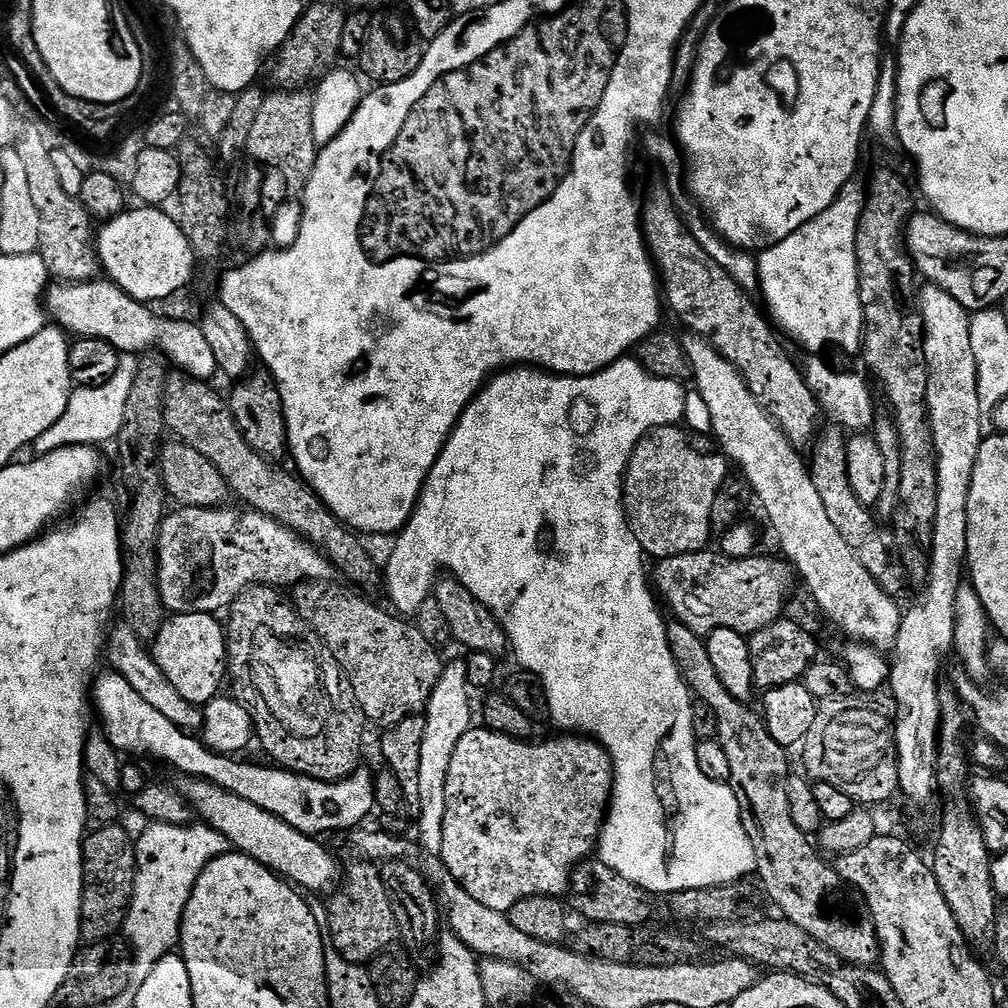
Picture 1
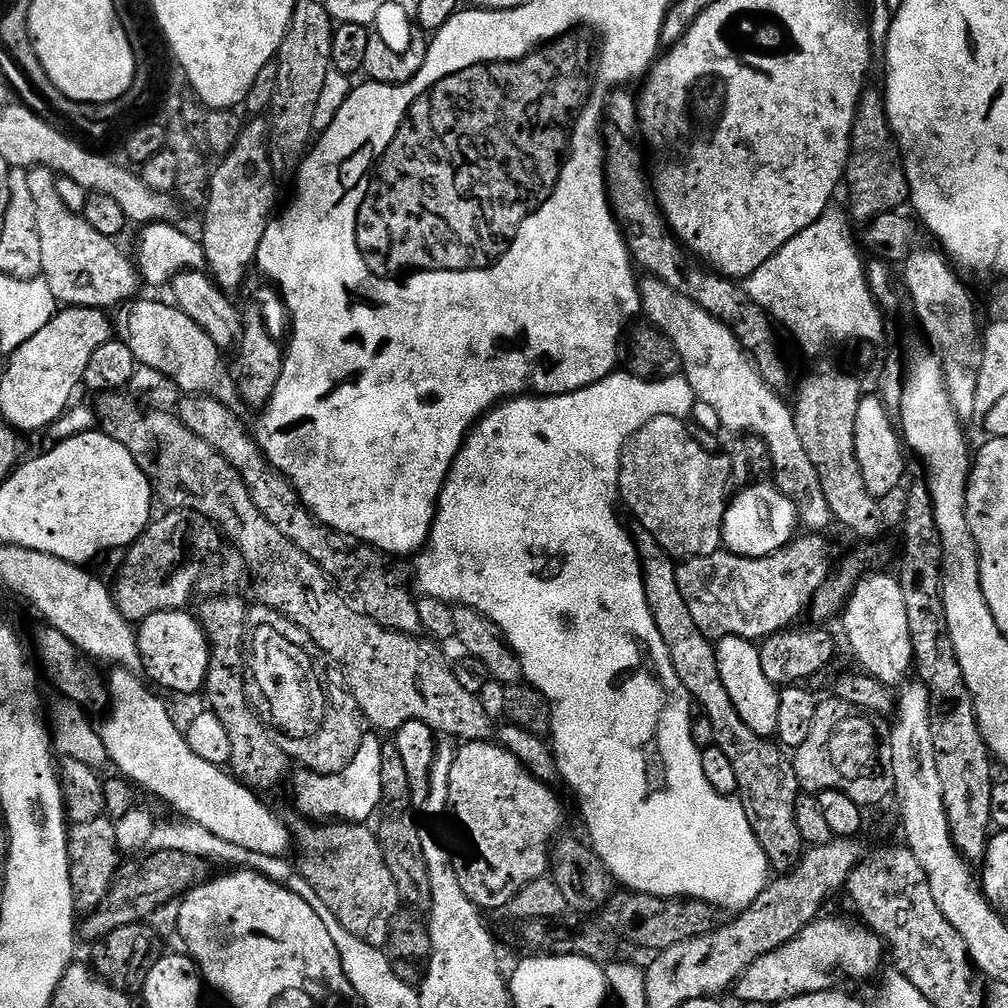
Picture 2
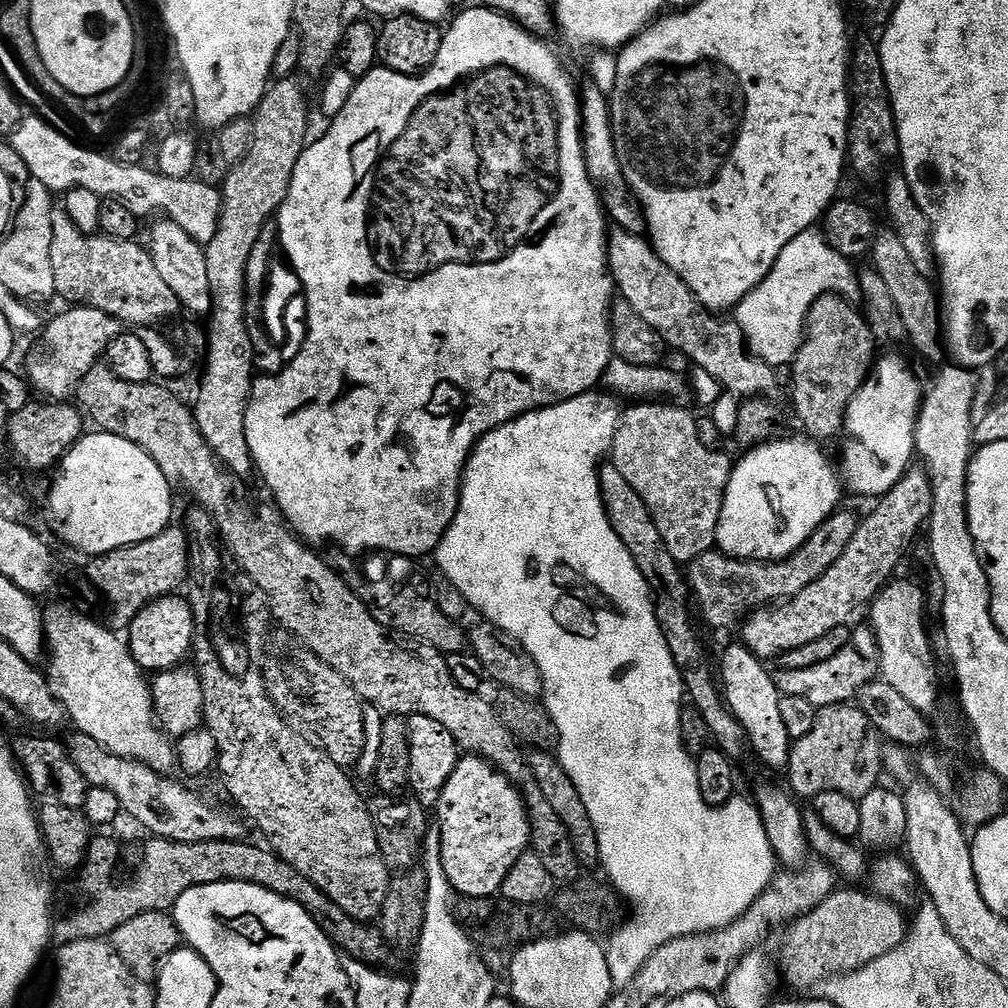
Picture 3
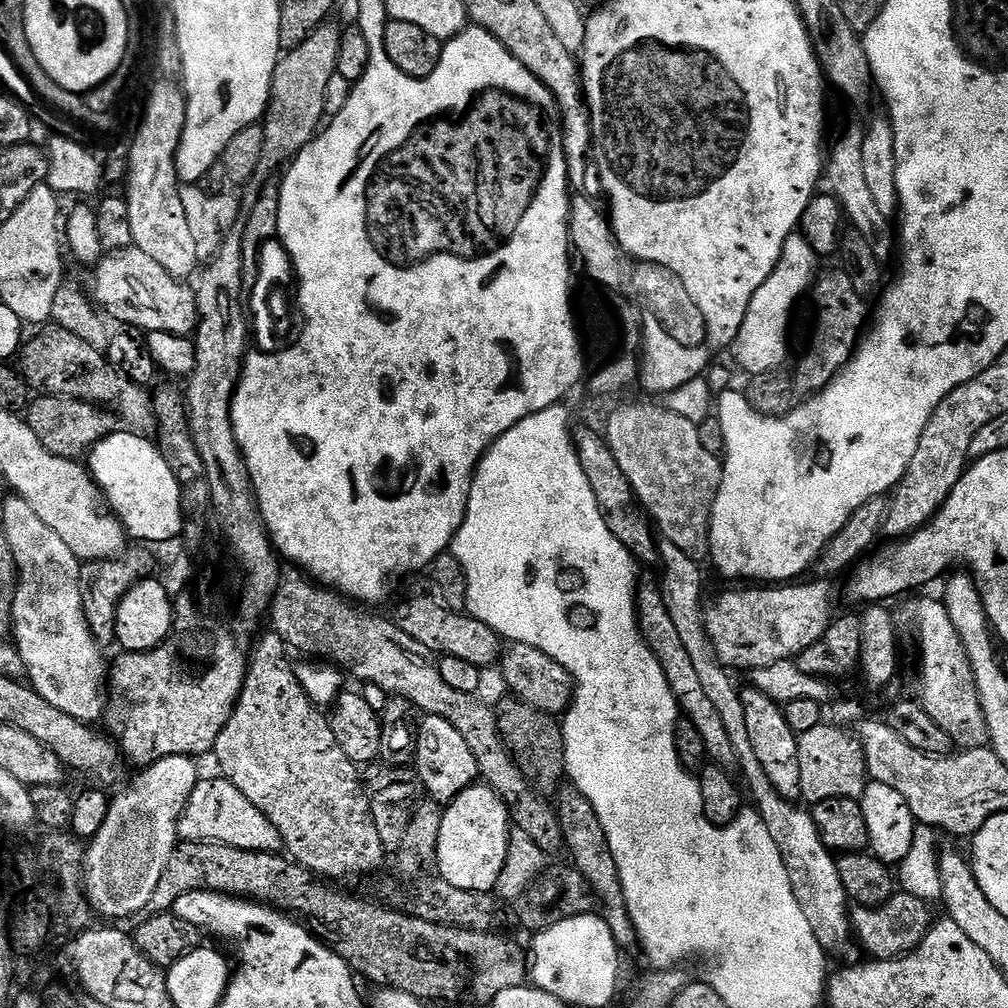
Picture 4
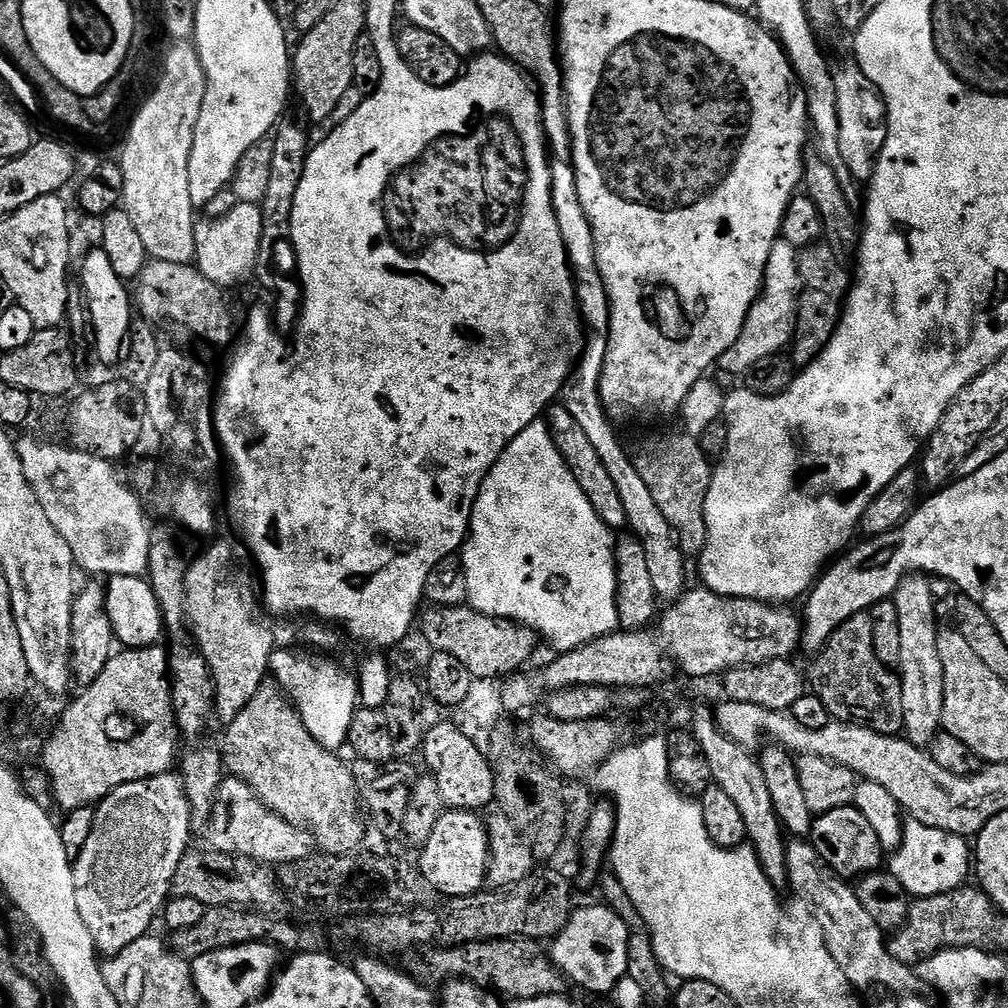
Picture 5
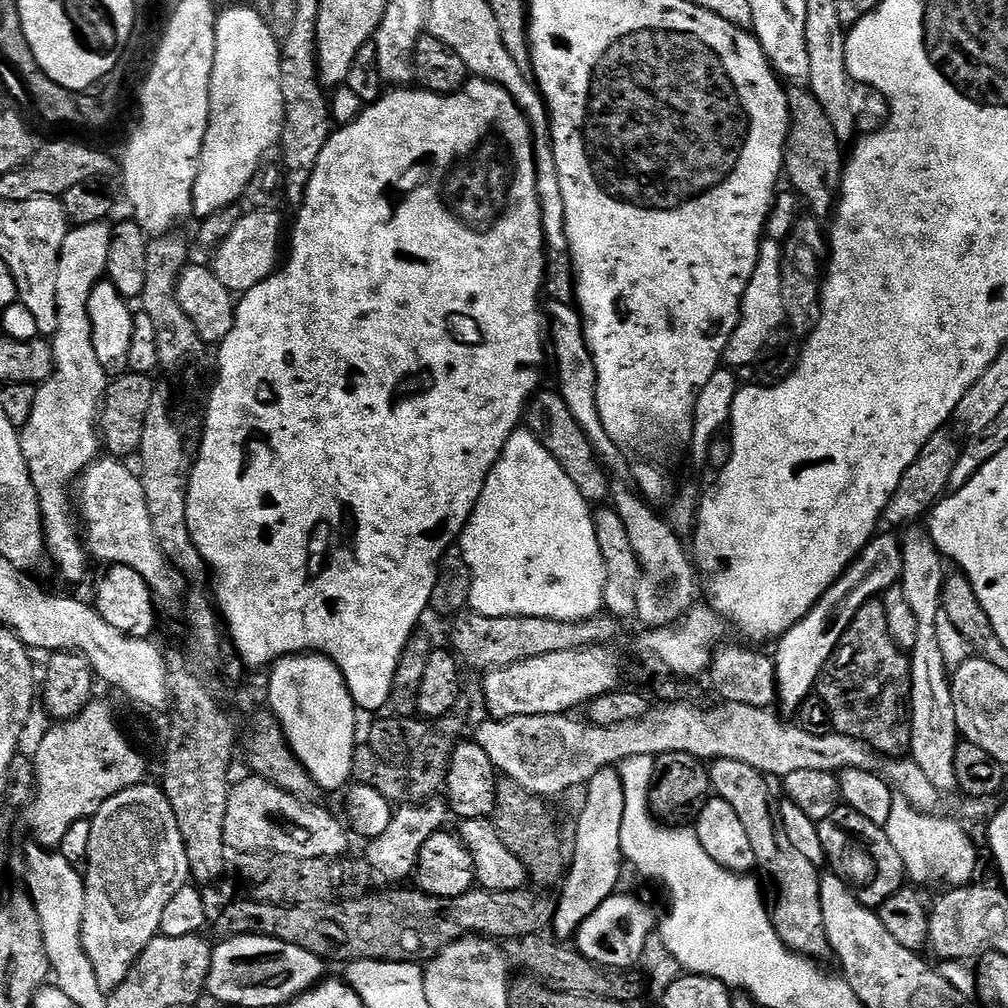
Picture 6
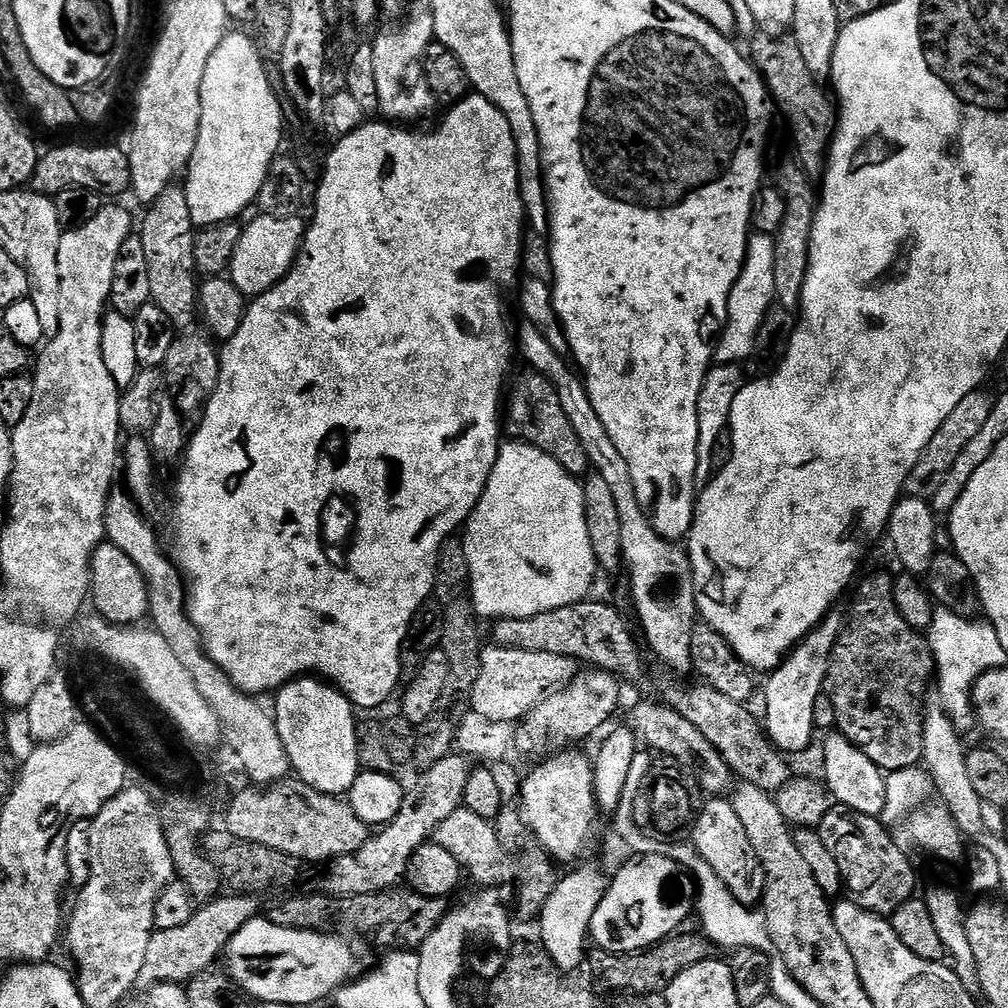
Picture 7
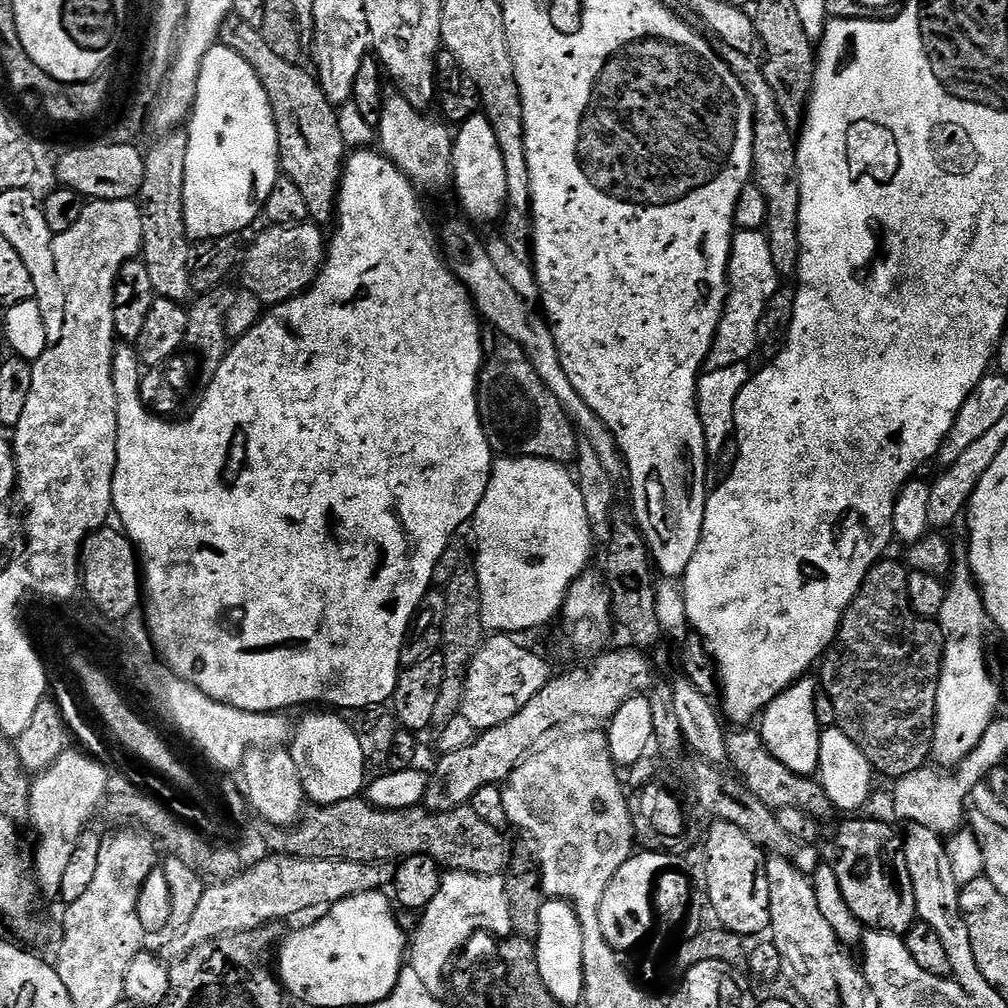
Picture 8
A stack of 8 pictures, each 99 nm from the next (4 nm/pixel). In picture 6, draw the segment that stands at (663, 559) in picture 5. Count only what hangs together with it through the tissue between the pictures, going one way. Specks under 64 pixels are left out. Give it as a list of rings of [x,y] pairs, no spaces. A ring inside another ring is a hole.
[[[558,300],[552,301],[546,306],[548,317],[548,340],[550,343],[550,356],[554,358],[556,380],[559,385],[556,390],[566,402],[570,414],[578,422],[578,426],[588,436],[592,447],[596,449],[599,459],[613,473],[625,471],[626,461],[624,455],[614,446],[610,434],[606,434],[606,426],[602,426],[602,418],[598,418],[597,398],[597,370],[592,362],[584,338],[584,323],[579,311],[573,305],[566,305]]]

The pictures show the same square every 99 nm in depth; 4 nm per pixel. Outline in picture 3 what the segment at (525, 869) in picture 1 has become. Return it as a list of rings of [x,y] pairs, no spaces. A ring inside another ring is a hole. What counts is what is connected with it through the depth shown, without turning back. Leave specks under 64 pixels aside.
[[[468,754],[457,763],[440,791],[434,815],[440,819],[442,875],[461,897],[495,897],[503,889],[508,871],[526,851],[523,795],[497,768]]]

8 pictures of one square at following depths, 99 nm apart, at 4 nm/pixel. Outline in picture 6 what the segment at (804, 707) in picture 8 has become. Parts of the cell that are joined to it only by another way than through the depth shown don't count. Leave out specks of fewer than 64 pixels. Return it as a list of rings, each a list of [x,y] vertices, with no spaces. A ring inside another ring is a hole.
[[[883,534],[873,536],[852,565],[837,578],[834,586],[830,586],[815,606],[775,641],[776,694],[788,714],[795,713],[802,701],[815,693],[818,678],[826,662],[830,662],[842,634],[846,634],[846,626],[854,622],[854,614],[858,614],[865,602],[877,599],[887,588],[897,587],[901,570],[900,540]]]

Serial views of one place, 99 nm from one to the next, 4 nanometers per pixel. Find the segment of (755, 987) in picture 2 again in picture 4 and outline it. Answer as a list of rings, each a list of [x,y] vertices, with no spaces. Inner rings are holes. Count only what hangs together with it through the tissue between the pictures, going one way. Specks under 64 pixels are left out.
[[[900,890],[882,906],[877,908],[853,907],[850,912],[852,930],[859,947],[869,952],[873,961],[898,960],[901,956],[912,952],[932,929],[934,915],[929,901],[914,898],[914,894]]]

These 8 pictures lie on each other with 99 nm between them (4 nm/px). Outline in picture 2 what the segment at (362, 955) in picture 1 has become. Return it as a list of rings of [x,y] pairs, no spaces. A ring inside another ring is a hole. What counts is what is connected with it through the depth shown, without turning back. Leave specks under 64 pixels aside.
[[[297,819],[295,828],[294,824],[294,844],[298,849],[300,847],[300,862],[298,861],[298,872],[305,876],[306,881],[310,882],[311,886],[314,886],[314,891],[322,898],[323,902],[326,902],[326,907],[334,914],[334,917],[338,918],[338,922],[342,924],[352,935],[356,935],[358,938],[364,940],[366,943],[370,943],[377,946],[384,946],[387,942],[388,931],[391,930],[391,920],[398,916],[402,908],[402,901],[398,894],[398,886],[394,886],[394,878],[390,874],[390,866],[386,866],[386,858],[382,854],[380,849],[380,838],[375,831],[372,832],[363,823],[347,823],[347,822],[309,822],[307,819]]]

